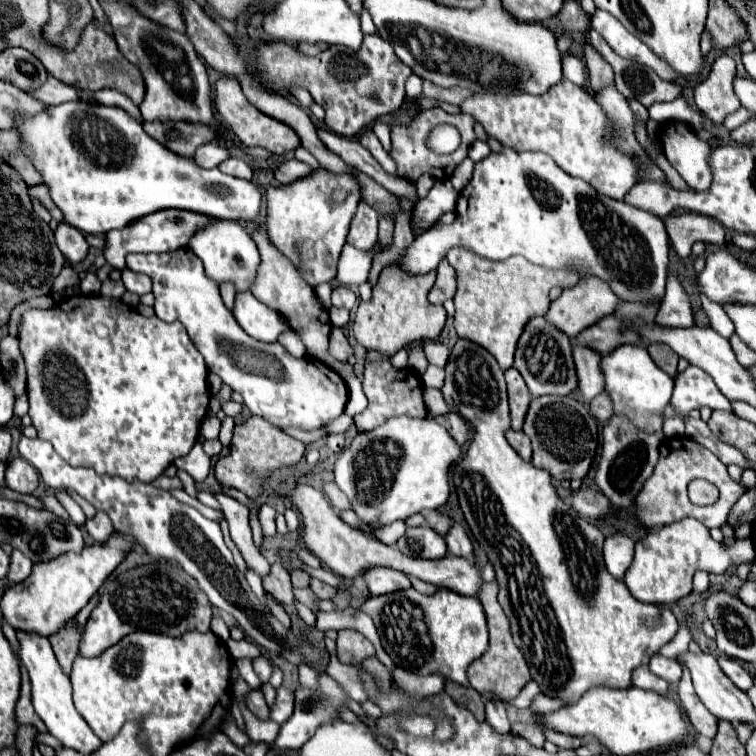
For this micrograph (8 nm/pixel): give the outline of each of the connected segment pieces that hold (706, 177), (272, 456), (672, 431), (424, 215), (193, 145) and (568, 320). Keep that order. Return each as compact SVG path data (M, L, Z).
M673 120L661 134L661 144L669 164L673 164L681 178L693 190L707 190L711 184L711 168L707 164L711 146L697 138L697 134L687 124Z
M247 418L243 424L235 426L233 442L231 442L231 454L225 458L219 458L215 464L215 478L221 486L235 488L245 492L247 496L259 494L259 478L267 476L271 470L277 470L281 466L291 466L301 460L305 454L307 444L287 436L281 430L275 430L269 422L263 422L263 418Z
M689 366L675 378L675 390L671 398L673 416L665 420L665 434L671 438L681 438L681 426L691 410L709 406L711 410L733 412L731 402L721 394L711 376L697 366Z
M437 180L425 198L421 198L413 206L413 234L421 236L421 232L429 230L439 222L439 216L453 210L457 202L457 190L449 180Z
M143 122L143 128L151 138L161 140L161 144L179 156L193 156L201 144L209 144L217 138L211 126L193 122Z
M591 276L591 278L587 278L587 280L577 282L573 288L563 290L563 294L561 294L555 302L551 302L551 306L549 306L547 314L545 314L545 318L547 318L547 322L551 322L557 330L563 330L563 334L567 334L569 338L573 338L573 336L577 336L581 330L585 330L587 326L595 324L599 318L613 314L613 310L617 308L617 302L619 302L619 298L611 292L611 288L609 288L603 280Z

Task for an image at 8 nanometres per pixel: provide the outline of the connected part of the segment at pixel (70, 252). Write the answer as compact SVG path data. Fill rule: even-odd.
M65 222L59 224L59 228L55 230L55 242L59 246L59 250L63 252L63 256L67 258L69 264L81 264L87 256L89 244L85 242L83 234L71 226L67 226Z

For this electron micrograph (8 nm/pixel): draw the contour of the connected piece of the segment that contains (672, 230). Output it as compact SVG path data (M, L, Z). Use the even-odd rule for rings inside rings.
M685 212L679 216L669 214L661 220L663 224L667 224L669 240L683 259L691 255L691 247L696 242L725 242L723 226L713 218Z

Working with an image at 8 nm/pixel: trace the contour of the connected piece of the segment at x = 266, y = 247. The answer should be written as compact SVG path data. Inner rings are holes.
M253 230L253 240L259 248L261 254L261 266L259 266L259 274L251 286L251 292L257 300L261 300L263 304L267 304L269 308L273 308L275 312L279 312L279 316L289 324L289 328L293 332L299 334L301 342L305 344L305 348L311 352L318 360L324 362L337 373L342 376L355 376L353 366L348 362L339 362L330 356L327 344L331 334L331 320L329 320L329 312L323 308L323 304L319 302L319 298L315 296L313 288L303 280L303 276L299 274L299 270L291 264L289 258L285 258L267 238L267 234Z

